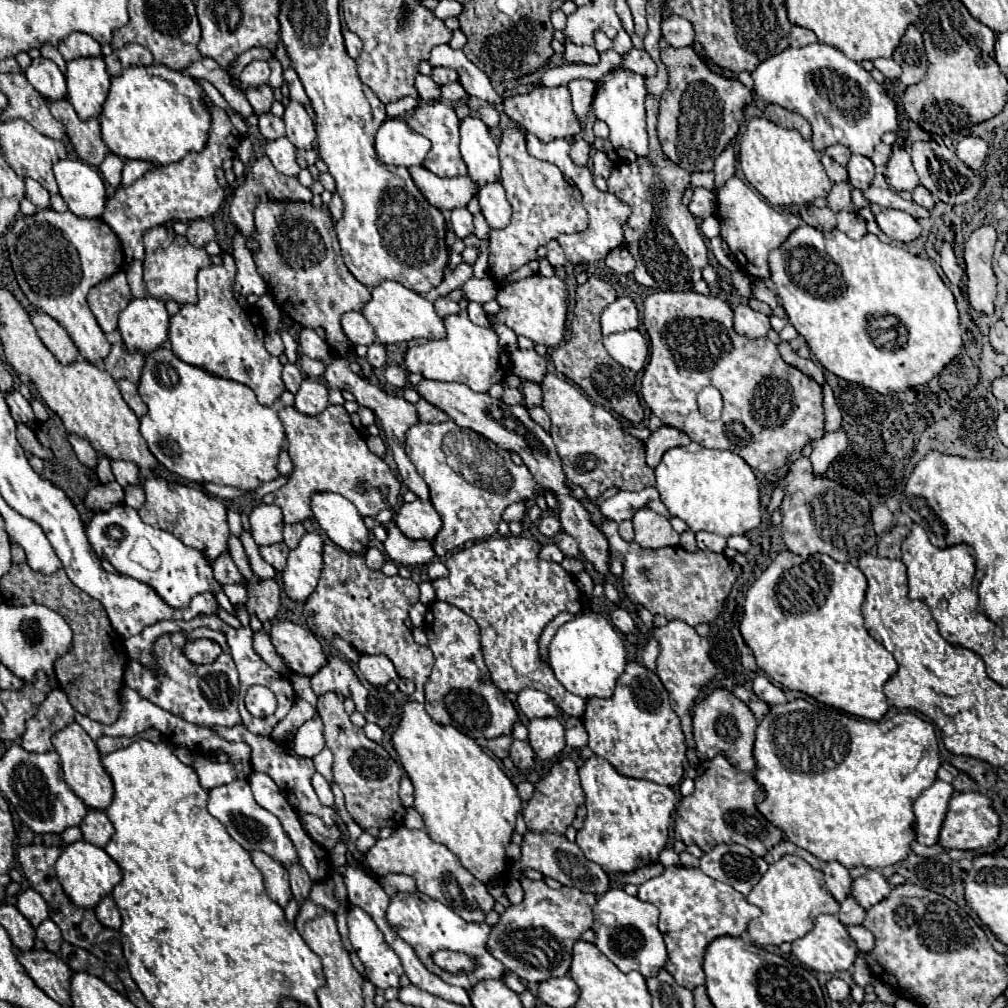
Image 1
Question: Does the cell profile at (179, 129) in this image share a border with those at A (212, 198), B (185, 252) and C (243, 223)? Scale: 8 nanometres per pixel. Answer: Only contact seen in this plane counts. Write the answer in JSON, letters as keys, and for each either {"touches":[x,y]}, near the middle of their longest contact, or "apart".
{"A":{"touches":[193,151]},"B":"apart","C":"apart"}

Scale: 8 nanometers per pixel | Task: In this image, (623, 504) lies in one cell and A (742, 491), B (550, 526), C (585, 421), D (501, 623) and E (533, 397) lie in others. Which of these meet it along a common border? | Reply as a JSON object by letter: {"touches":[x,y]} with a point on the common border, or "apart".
{"A":{"touches":[658,492]},"B":"apart","C":{"touches":[637,491]},"D":"apart","E":"apart"}

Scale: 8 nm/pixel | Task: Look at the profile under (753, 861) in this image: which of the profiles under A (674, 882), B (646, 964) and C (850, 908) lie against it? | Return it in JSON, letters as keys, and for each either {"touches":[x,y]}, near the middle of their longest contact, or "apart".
{"A":{"touches":[723,882]},"B":"apart","C":"apart"}

